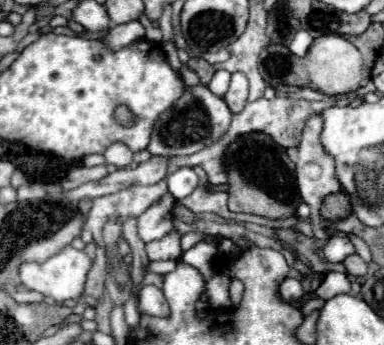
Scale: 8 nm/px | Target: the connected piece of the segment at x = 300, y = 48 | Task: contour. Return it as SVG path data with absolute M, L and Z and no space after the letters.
M297 31L293 43L289 45L289 49L291 49L297 57L305 57L305 53L307 53L311 41L313 41L313 37L311 37L307 31Z

